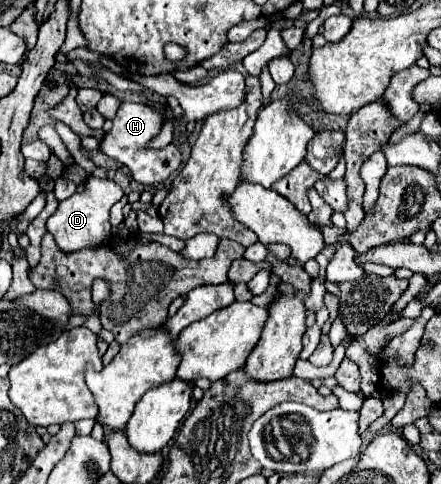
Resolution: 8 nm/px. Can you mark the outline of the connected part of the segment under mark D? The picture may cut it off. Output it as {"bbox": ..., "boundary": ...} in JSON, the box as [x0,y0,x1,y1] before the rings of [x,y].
{"bbox":[47,177,123,253],"boundary":[[[89,177],[83,193],[75,193],[69,199],[59,203],[57,211],[47,219],[47,231],[55,237],[57,247],[65,253],[107,245],[111,239],[109,209],[121,197],[123,197],[123,189],[115,181],[101,179],[101,177]]]}

